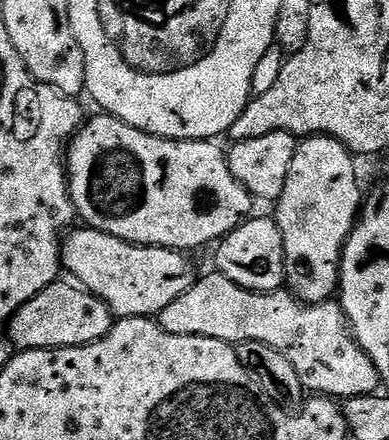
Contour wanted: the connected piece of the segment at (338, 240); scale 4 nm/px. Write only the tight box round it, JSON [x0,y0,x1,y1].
[272,136,364,304]

